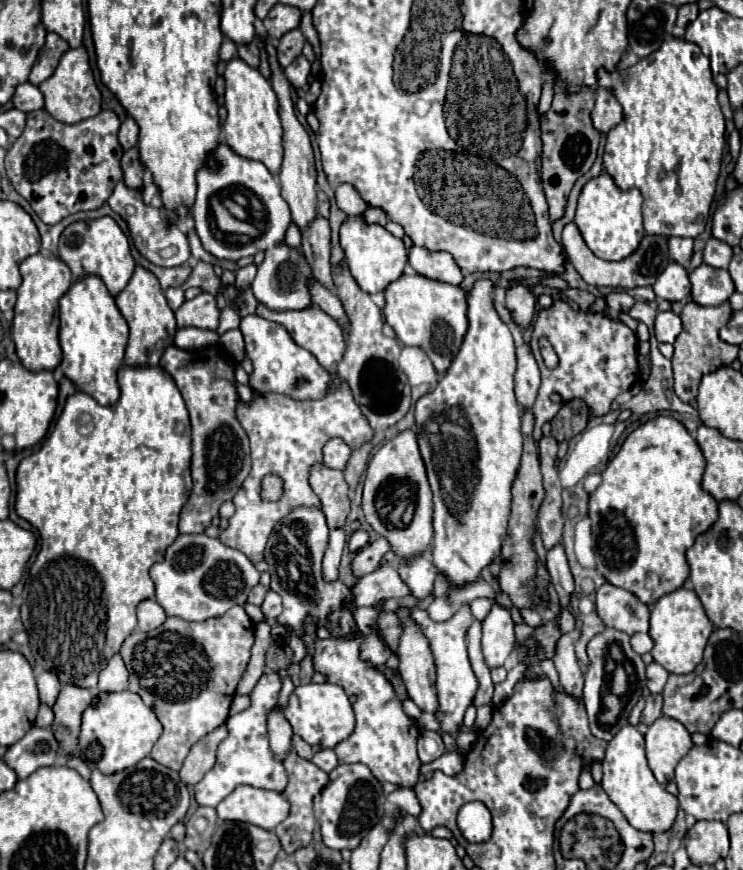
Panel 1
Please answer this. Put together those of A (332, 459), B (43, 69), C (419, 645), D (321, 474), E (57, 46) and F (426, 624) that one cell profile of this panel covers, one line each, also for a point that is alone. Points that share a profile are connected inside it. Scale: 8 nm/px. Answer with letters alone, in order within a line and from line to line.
A
B E
C
D
F

